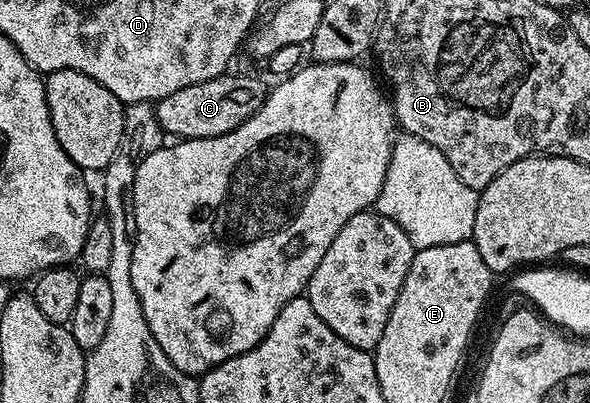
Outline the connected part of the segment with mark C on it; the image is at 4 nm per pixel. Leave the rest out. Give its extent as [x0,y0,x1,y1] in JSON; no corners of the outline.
[154,72,269,140]

